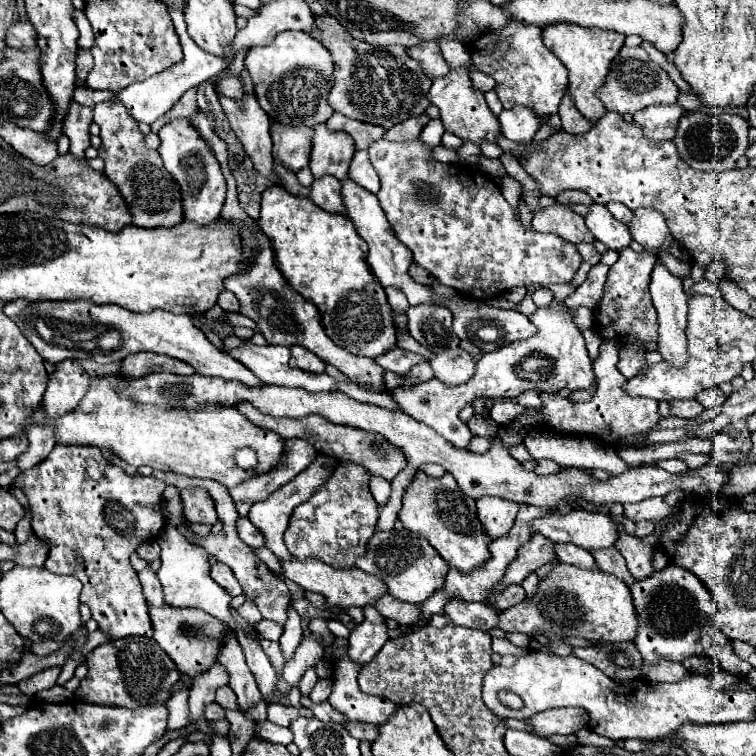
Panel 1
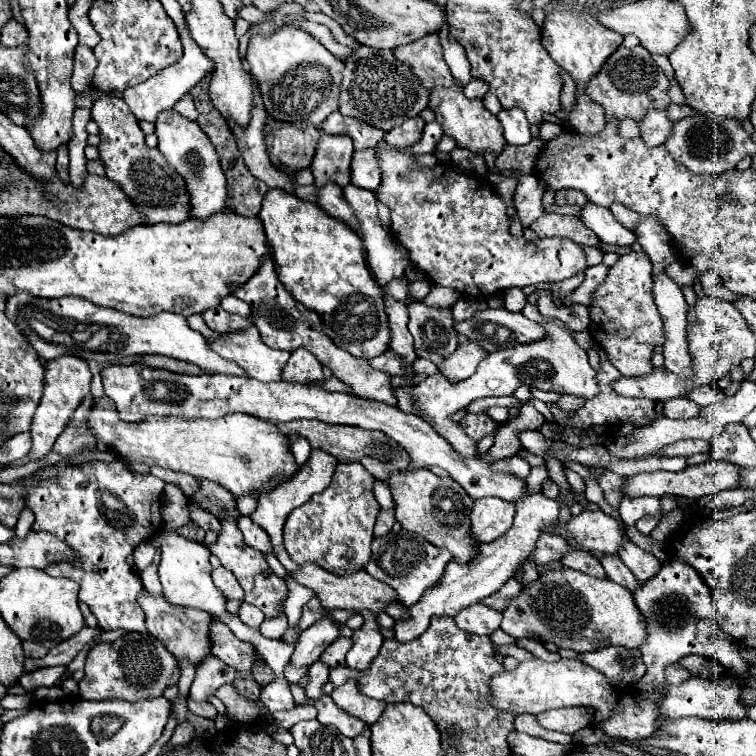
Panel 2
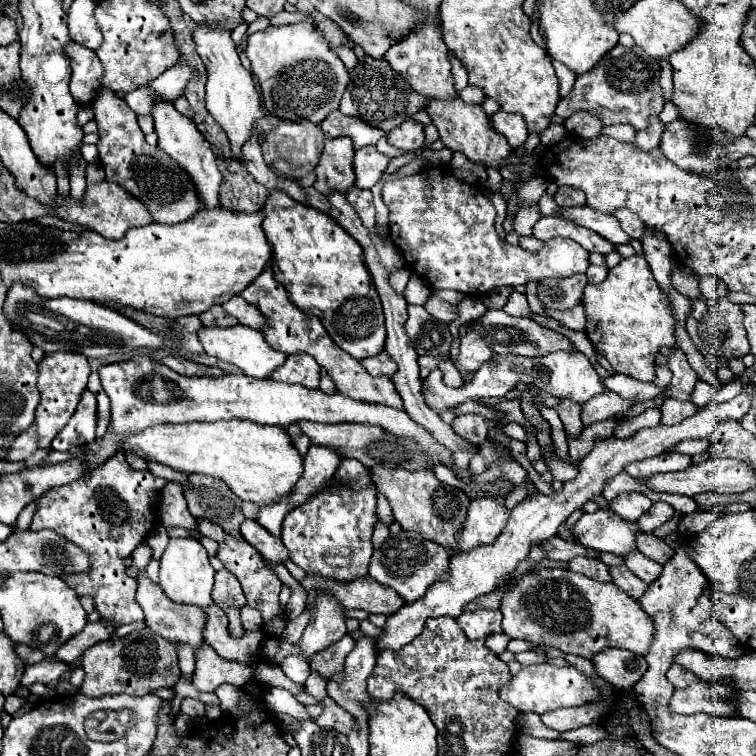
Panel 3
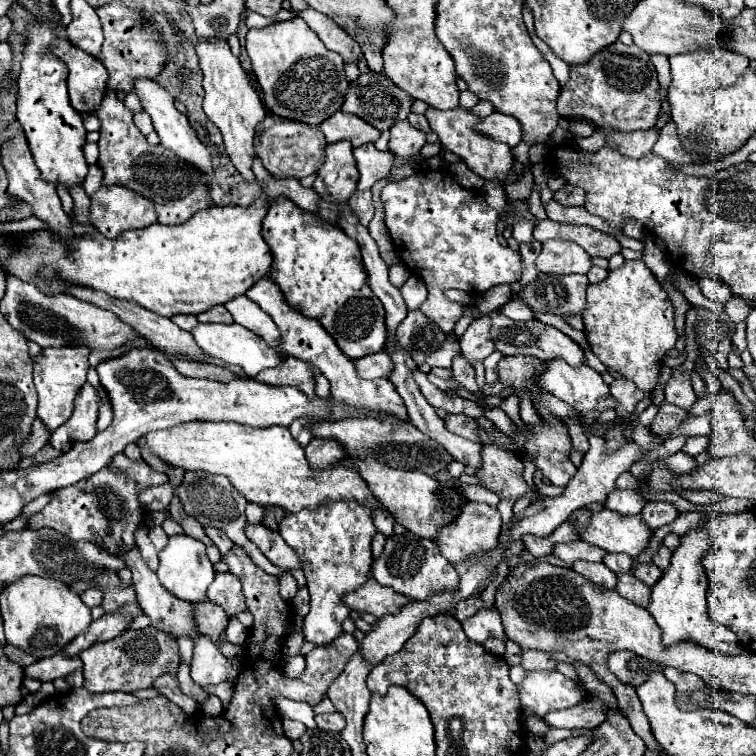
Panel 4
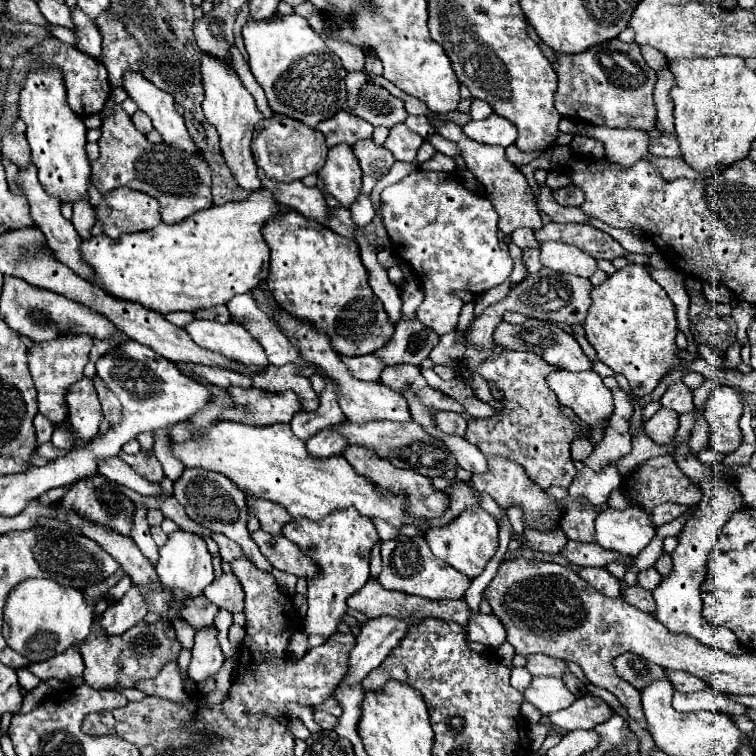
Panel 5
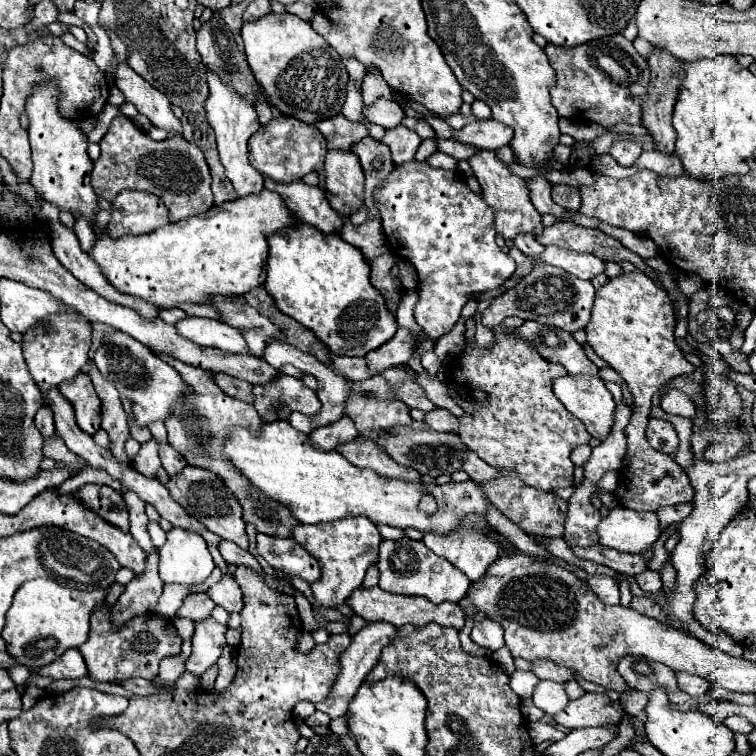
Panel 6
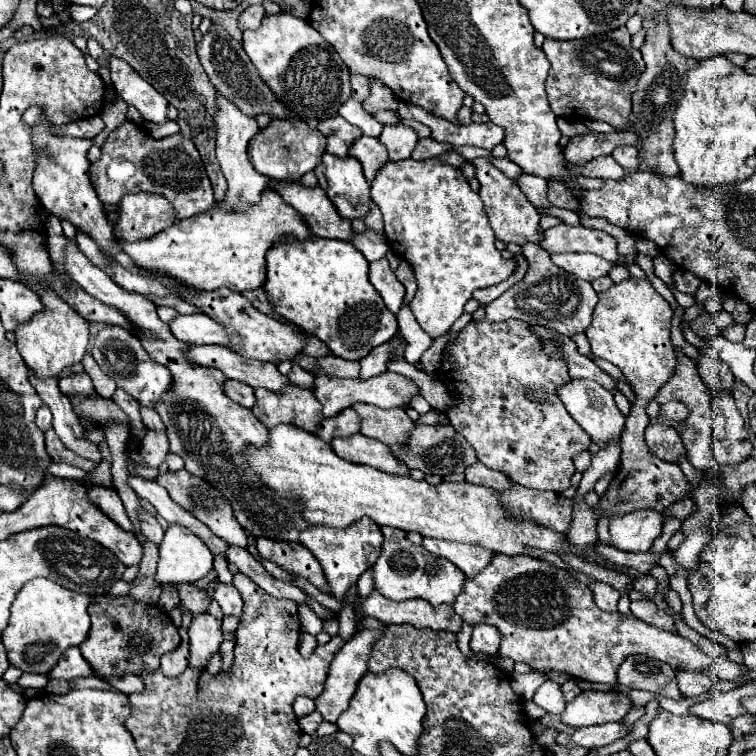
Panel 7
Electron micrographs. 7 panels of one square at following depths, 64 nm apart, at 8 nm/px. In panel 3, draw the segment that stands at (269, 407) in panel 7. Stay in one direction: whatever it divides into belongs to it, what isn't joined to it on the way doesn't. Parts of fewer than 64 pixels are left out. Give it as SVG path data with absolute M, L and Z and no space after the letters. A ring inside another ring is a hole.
M292 354L286 358L284 366L280 366L274 374L272 380L288 382L288 384L302 384L306 388L318 388L320 384L320 366L316 360L308 354Z

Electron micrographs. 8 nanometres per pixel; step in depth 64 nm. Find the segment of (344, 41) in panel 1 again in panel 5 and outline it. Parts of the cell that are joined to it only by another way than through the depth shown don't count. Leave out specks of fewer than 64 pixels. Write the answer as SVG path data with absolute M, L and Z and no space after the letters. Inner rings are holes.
M368 80L362 84L358 100L354 106L350 106L350 112L364 118L372 126L386 126L392 128L398 122L404 122L408 118L408 112L404 108L404 102L396 96L392 96L384 86L378 82Z

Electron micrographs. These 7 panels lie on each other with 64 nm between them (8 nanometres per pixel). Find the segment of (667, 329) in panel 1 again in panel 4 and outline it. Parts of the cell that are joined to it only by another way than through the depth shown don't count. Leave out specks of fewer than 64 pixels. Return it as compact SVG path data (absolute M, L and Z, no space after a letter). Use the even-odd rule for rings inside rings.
M676 366L672 370L672 378L666 384L666 402L672 402L680 408L690 408L696 402L696 394L692 390L688 370L682 370L682 366Z

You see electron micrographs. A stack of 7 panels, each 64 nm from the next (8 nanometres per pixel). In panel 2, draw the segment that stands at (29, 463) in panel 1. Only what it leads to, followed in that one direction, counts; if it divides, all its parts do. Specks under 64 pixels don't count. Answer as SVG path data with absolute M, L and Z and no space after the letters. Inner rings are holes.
M60 356L58 360L52 360L46 364L46 376L44 376L44 396L36 408L34 420L32 420L32 450L28 454L30 460L42 460L52 452L52 446L56 438L64 432L66 422L70 420L72 412L80 406L84 396L90 394L90 380L92 374L88 370L88 364L76 356Z

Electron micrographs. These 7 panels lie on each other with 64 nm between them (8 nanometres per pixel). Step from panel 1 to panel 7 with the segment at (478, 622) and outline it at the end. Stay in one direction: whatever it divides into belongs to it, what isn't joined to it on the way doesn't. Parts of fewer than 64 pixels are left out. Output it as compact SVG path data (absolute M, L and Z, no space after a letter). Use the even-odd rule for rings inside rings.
M488 624L474 626L470 648L472 648L472 652L486 652L490 656L498 654L498 648L500 648L500 632L498 632L498 628L488 626Z

